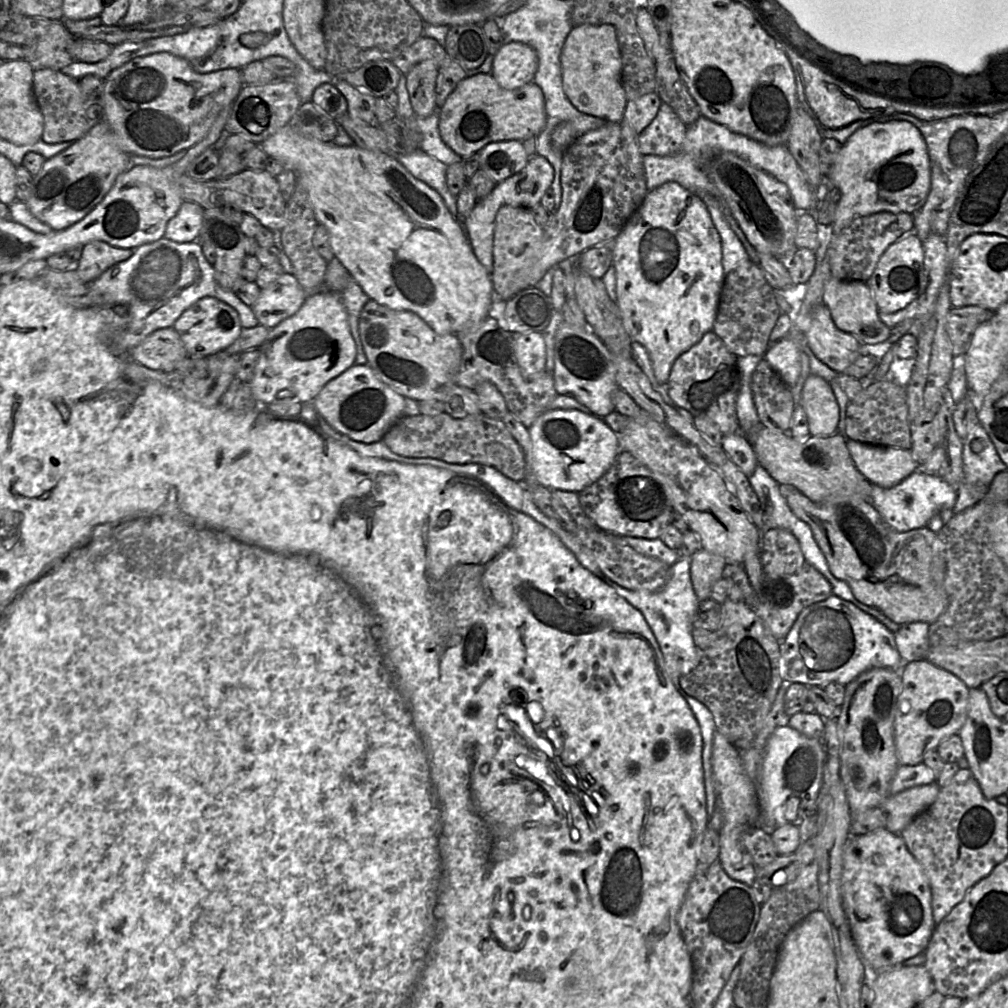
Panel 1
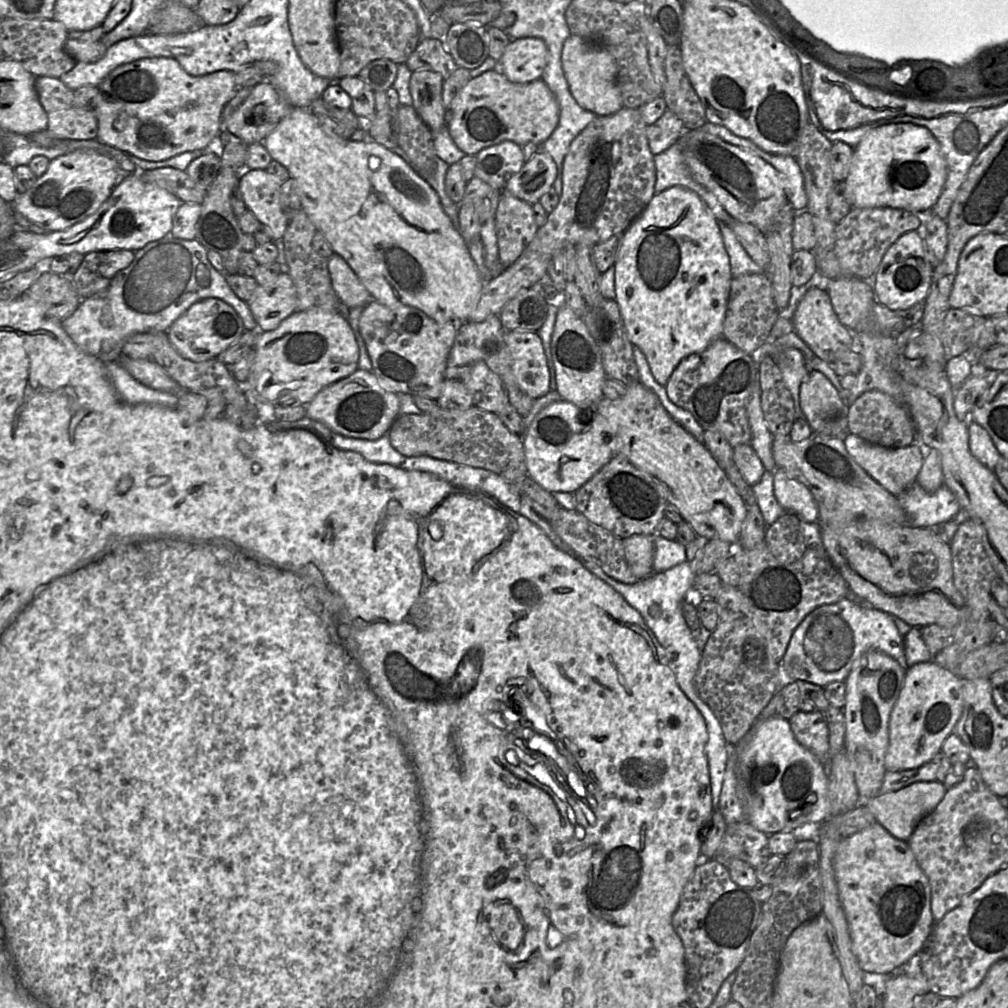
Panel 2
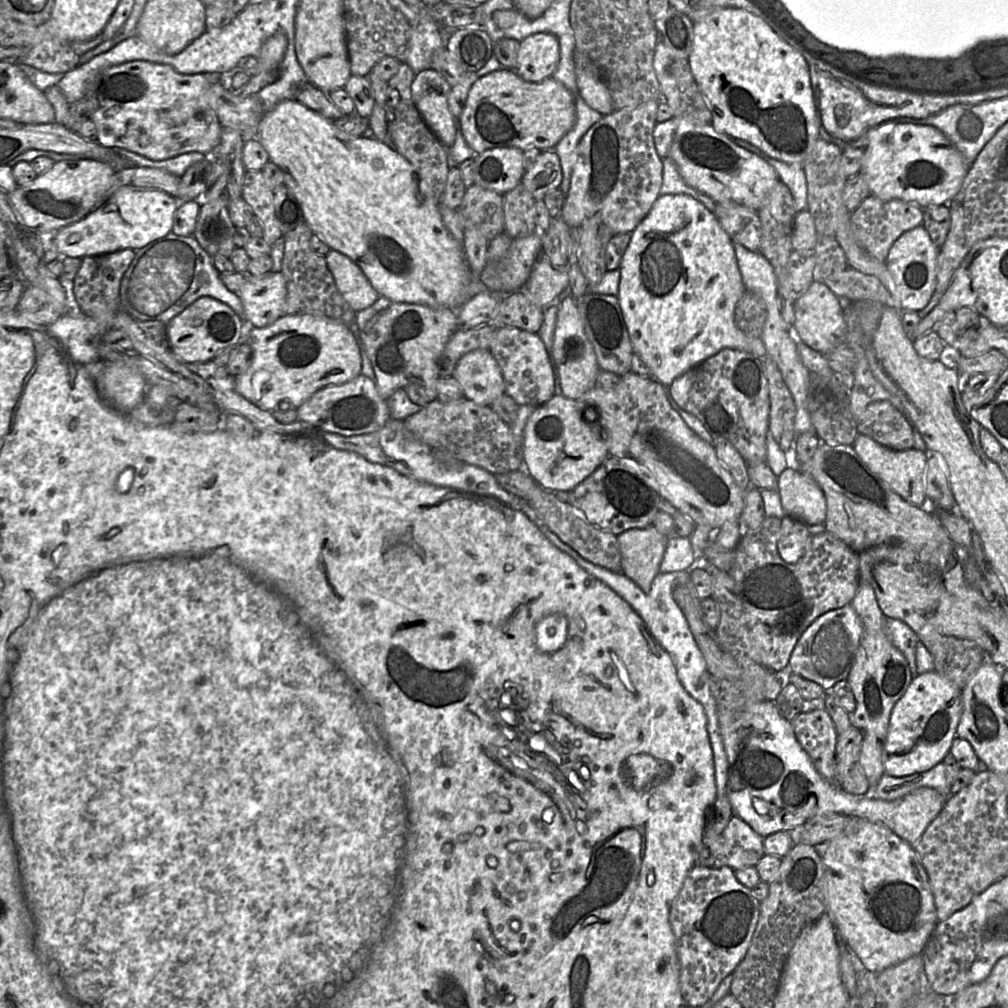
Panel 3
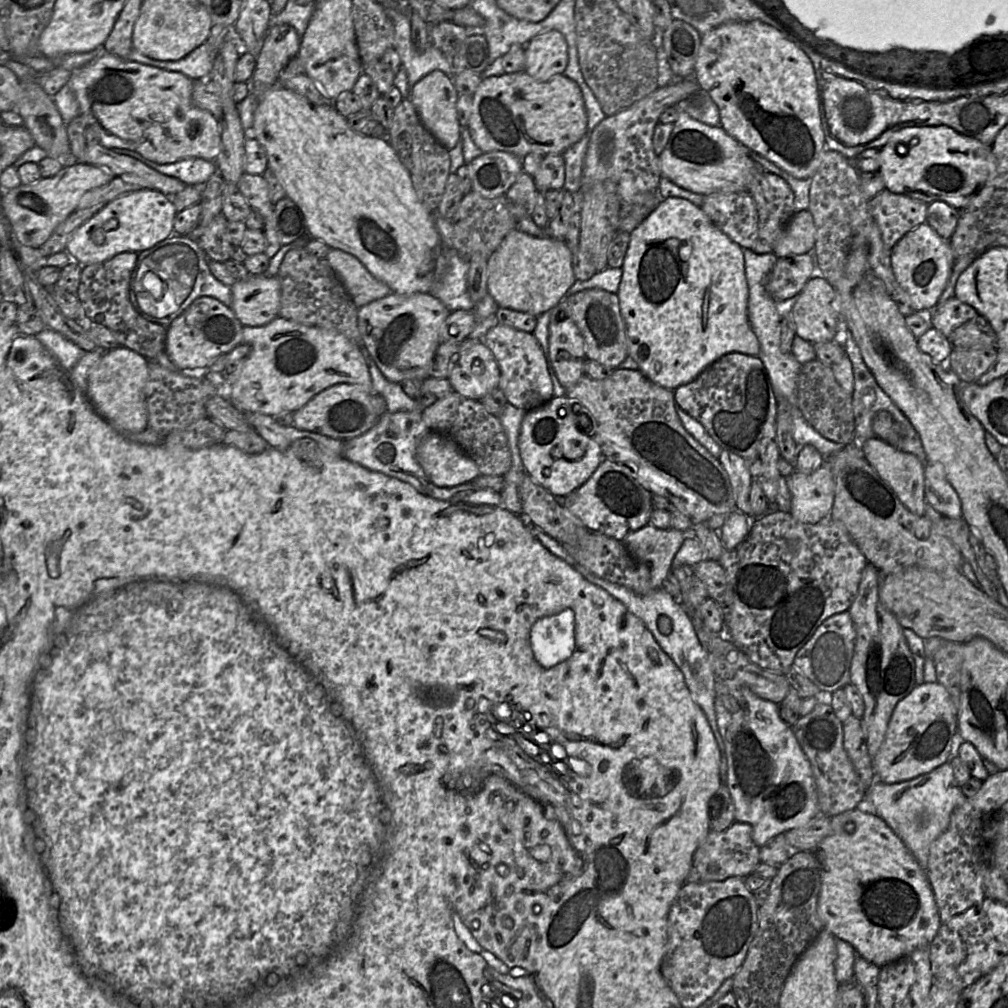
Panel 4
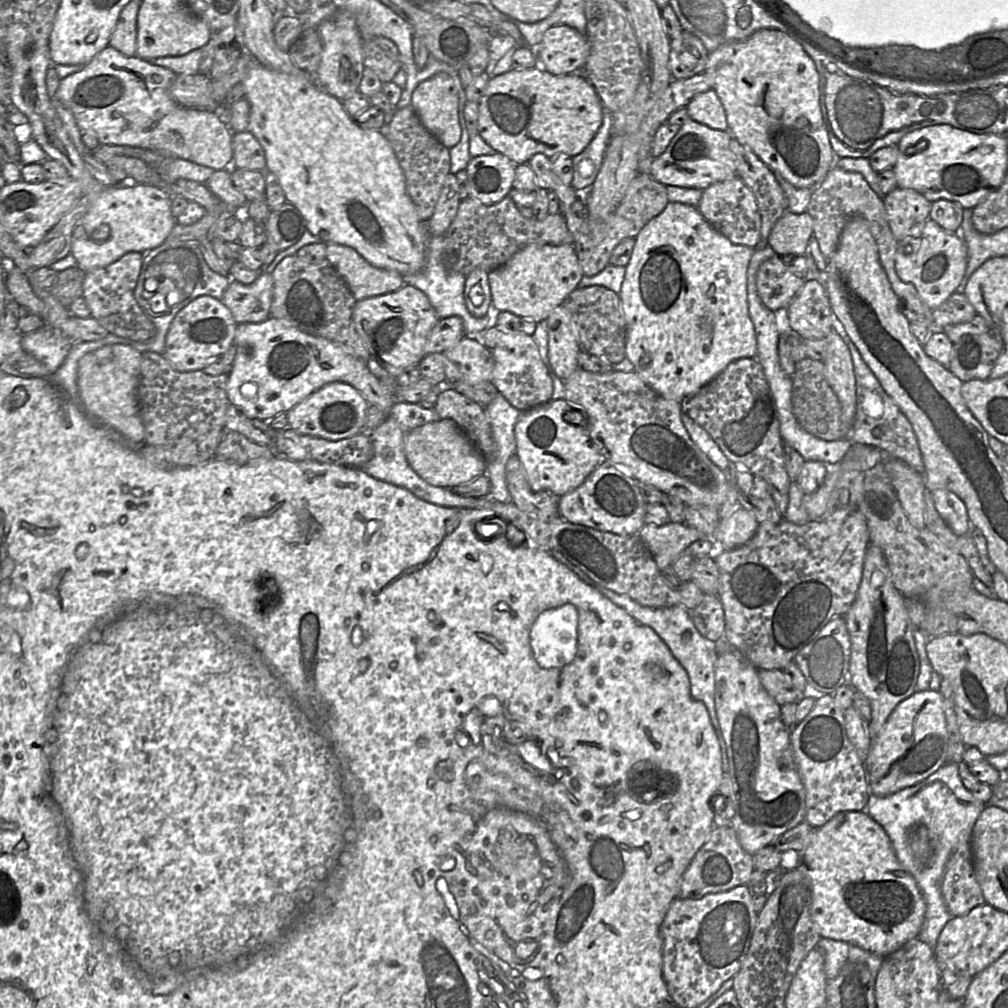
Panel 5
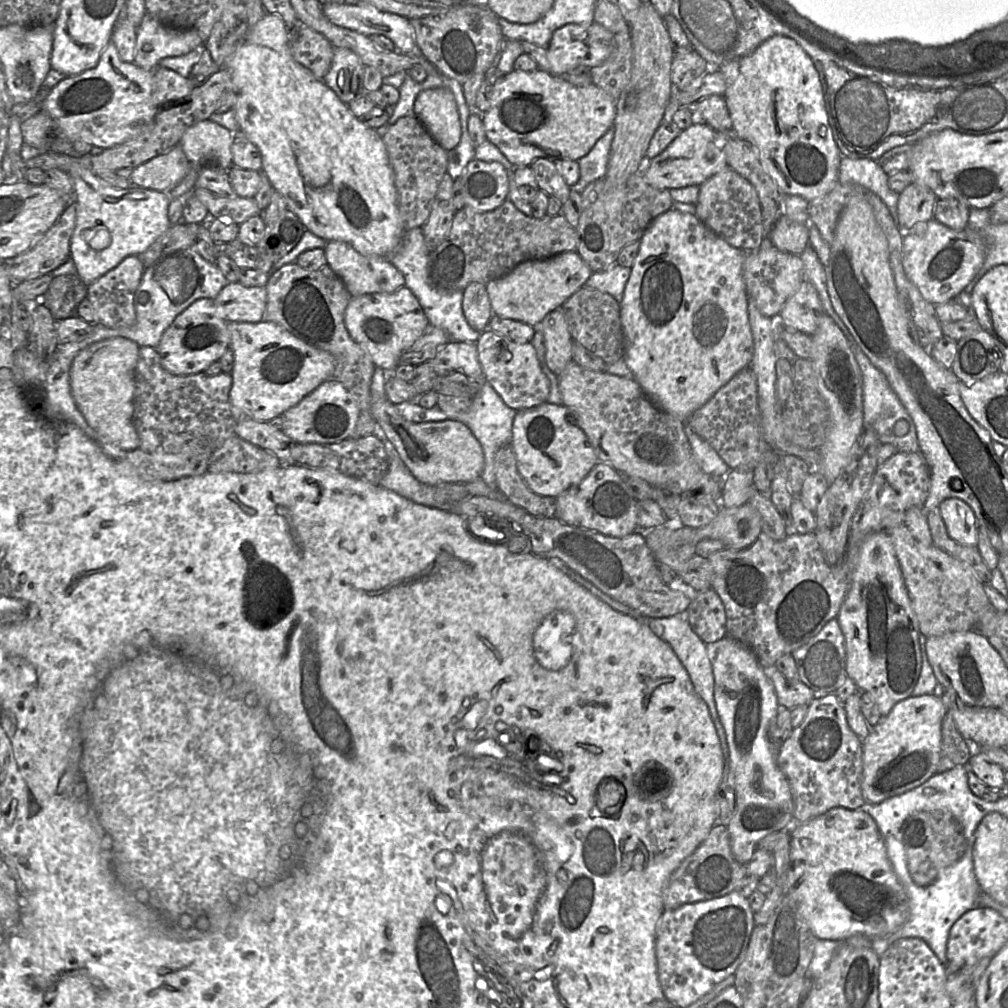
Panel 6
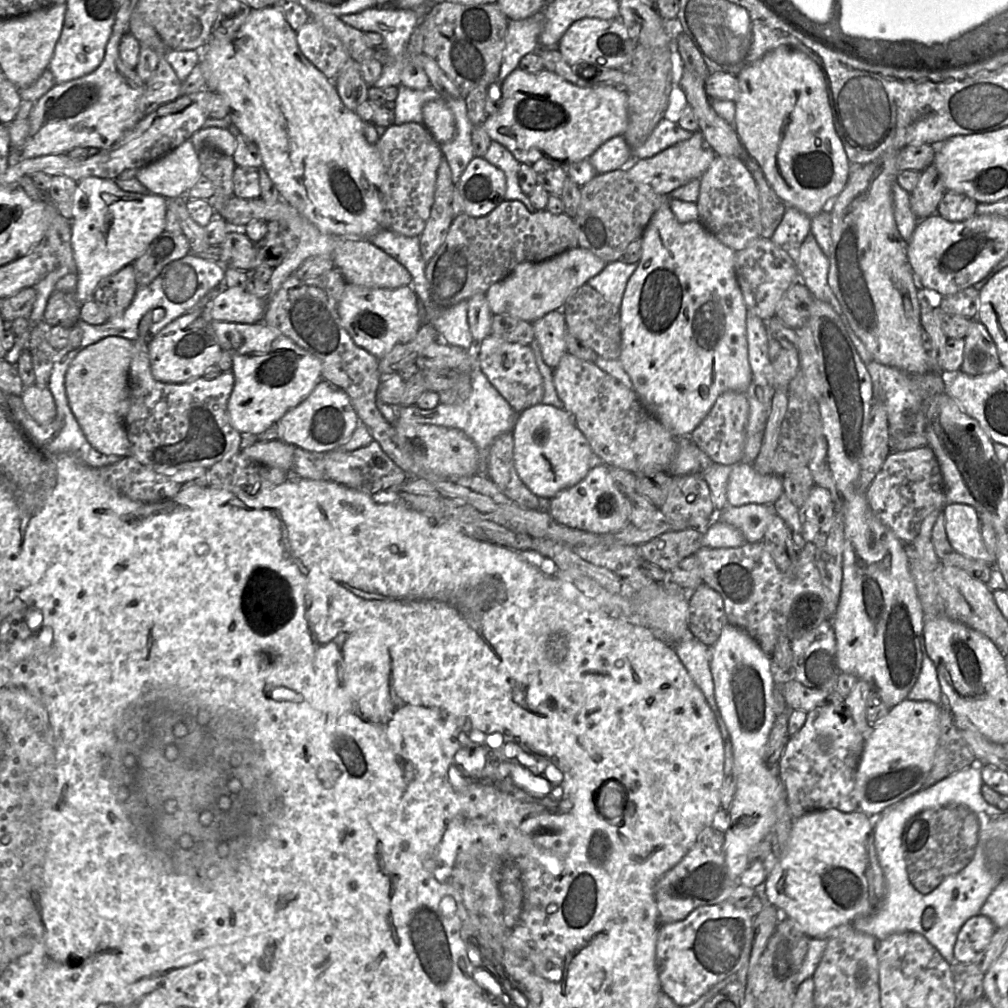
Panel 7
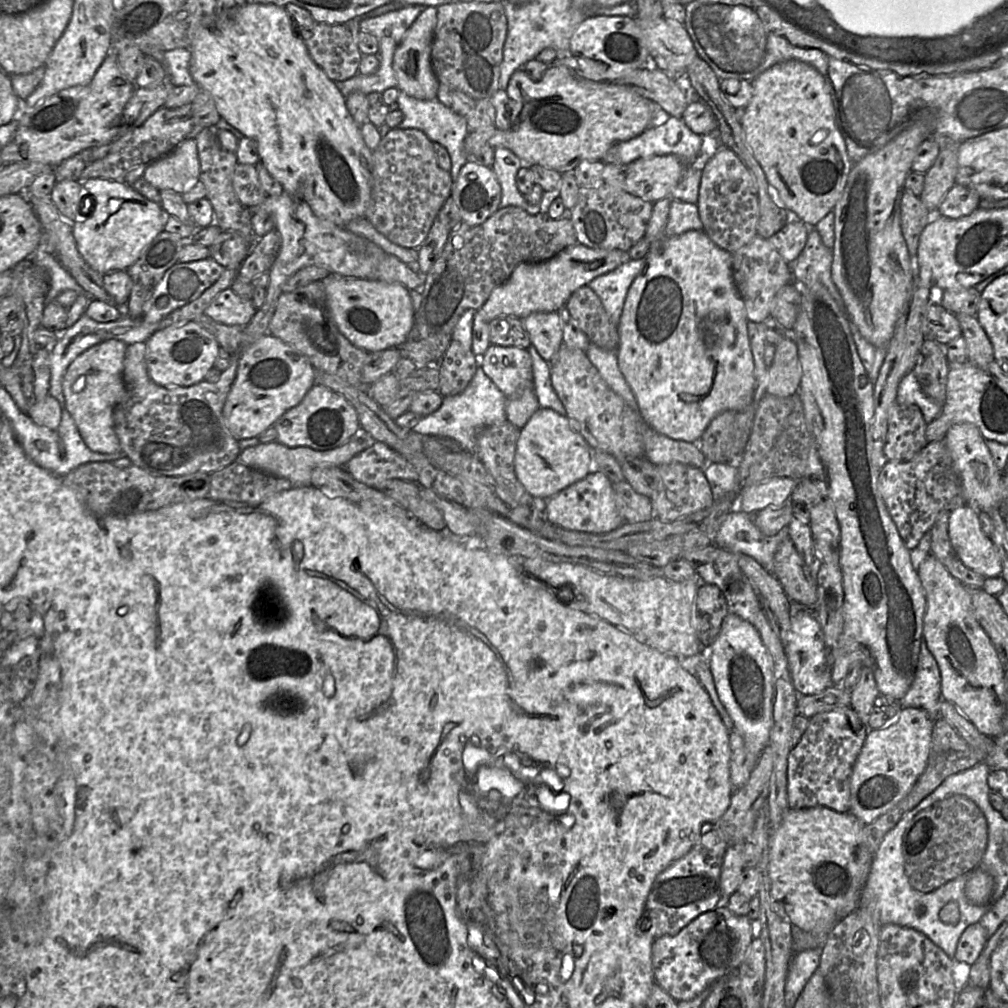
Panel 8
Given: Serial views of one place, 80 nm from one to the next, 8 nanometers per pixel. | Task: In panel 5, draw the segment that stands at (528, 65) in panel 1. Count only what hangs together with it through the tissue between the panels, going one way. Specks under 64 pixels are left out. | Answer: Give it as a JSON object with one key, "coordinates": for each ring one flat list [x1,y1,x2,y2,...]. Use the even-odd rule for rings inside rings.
{"coordinates":[[566,25,547,29,535,48,538,66,553,75,583,72,589,52,585,35]]}

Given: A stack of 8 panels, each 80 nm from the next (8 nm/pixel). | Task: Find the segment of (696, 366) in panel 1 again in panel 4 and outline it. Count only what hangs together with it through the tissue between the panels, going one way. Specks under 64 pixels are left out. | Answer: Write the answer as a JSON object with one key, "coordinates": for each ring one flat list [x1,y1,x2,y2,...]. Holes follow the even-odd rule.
{"coordinates":[[728,353,705,368,693,381,673,390,673,393,675,402,687,414,700,422,723,450,735,453,745,461,753,481,758,481,769,504,776,504,778,480,781,476,778,470,781,455,776,442,777,400,761,359,758,356]]}

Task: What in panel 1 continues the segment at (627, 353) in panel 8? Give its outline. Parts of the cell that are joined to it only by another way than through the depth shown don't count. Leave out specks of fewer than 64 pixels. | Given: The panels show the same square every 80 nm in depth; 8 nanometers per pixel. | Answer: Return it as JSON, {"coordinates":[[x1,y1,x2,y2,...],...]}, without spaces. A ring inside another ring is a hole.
{"coordinates":[[666,182,661,186,648,191,641,206,631,216,615,238,612,262,616,272,616,304,621,312,625,330,632,341,636,341,645,347,649,354,657,381,661,384,665,384,669,378,675,360,698,343,705,333,712,331,720,292,724,282,725,274,722,266,721,239,705,203,697,195,682,187,677,182]]}

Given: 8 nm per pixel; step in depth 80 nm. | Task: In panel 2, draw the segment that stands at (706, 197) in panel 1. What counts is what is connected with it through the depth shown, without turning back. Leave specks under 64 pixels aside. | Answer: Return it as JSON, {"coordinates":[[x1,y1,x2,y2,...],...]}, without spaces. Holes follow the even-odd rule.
{"coordinates":[[718,221,725,250,729,256,732,277,744,274,758,274,764,271,750,258,737,237,725,223]]}

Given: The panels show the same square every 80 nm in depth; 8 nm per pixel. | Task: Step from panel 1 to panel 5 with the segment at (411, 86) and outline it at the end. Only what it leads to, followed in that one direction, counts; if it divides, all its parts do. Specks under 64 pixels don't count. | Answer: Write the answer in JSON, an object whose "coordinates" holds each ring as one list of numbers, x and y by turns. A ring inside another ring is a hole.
{"coordinates":[[444,72,422,81,412,94,411,106,422,125,448,149,461,139,458,102,456,84]]}

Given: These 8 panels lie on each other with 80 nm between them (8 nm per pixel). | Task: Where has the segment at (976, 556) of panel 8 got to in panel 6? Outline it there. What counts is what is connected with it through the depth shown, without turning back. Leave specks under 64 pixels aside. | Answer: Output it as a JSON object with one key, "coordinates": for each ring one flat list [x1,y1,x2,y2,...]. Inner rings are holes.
{"coordinates":[[948,498,938,508,948,535,954,541,966,546,977,546,979,527,970,506,958,498]]}

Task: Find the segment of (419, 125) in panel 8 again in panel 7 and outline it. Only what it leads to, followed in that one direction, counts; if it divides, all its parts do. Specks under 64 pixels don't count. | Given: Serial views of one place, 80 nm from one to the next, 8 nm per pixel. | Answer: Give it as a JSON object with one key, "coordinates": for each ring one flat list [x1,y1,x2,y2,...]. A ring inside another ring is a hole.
{"coordinates":[[399,85,399,94,395,100,395,125,406,122,416,122,423,124,423,105,432,100,442,98,442,96,432,87,424,90,414,90,404,85],[463,97,446,98,445,101,455,117,456,132,451,141,439,145,451,169,452,181,458,184,467,165,475,157,471,137,473,125]]}

